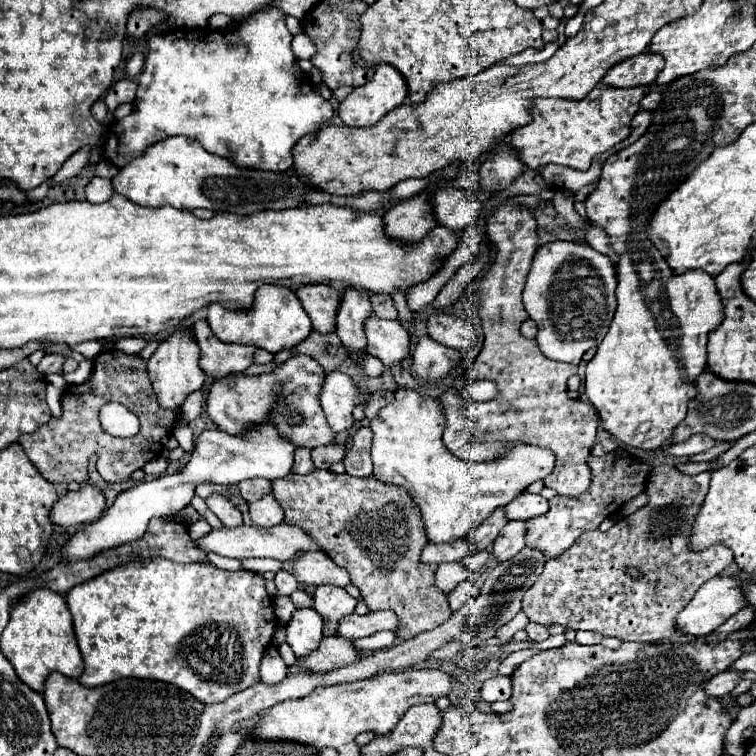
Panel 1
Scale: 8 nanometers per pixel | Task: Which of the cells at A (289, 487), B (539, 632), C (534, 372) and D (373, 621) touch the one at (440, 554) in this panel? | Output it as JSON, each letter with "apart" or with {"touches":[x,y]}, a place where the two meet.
{"A":{"touches":[423,561]},"B":"apart","C":"apart","D":"apart"}

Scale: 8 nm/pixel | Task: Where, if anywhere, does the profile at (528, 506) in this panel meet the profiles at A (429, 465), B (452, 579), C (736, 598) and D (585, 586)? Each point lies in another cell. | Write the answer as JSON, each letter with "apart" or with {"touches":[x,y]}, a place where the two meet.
{"A":{"touches":[515,499]},"B":"apart","C":"apart","D":"apart"}

